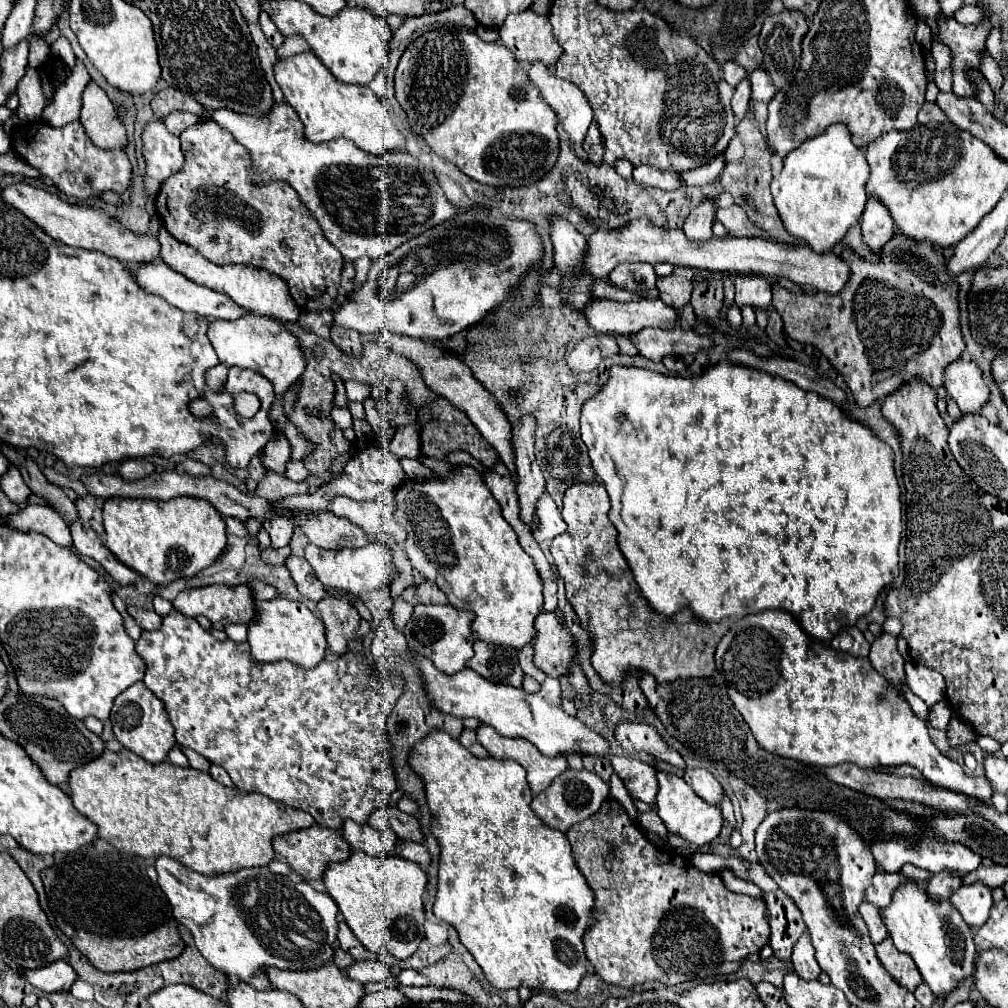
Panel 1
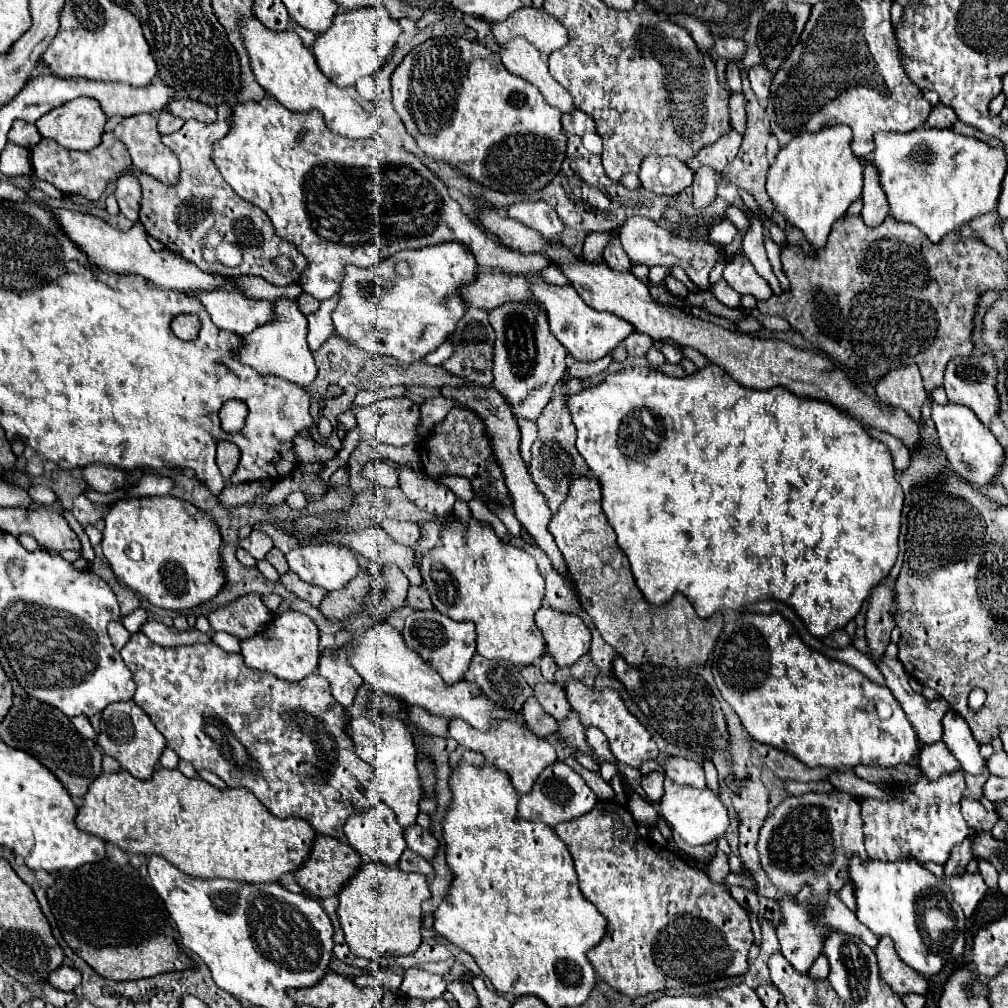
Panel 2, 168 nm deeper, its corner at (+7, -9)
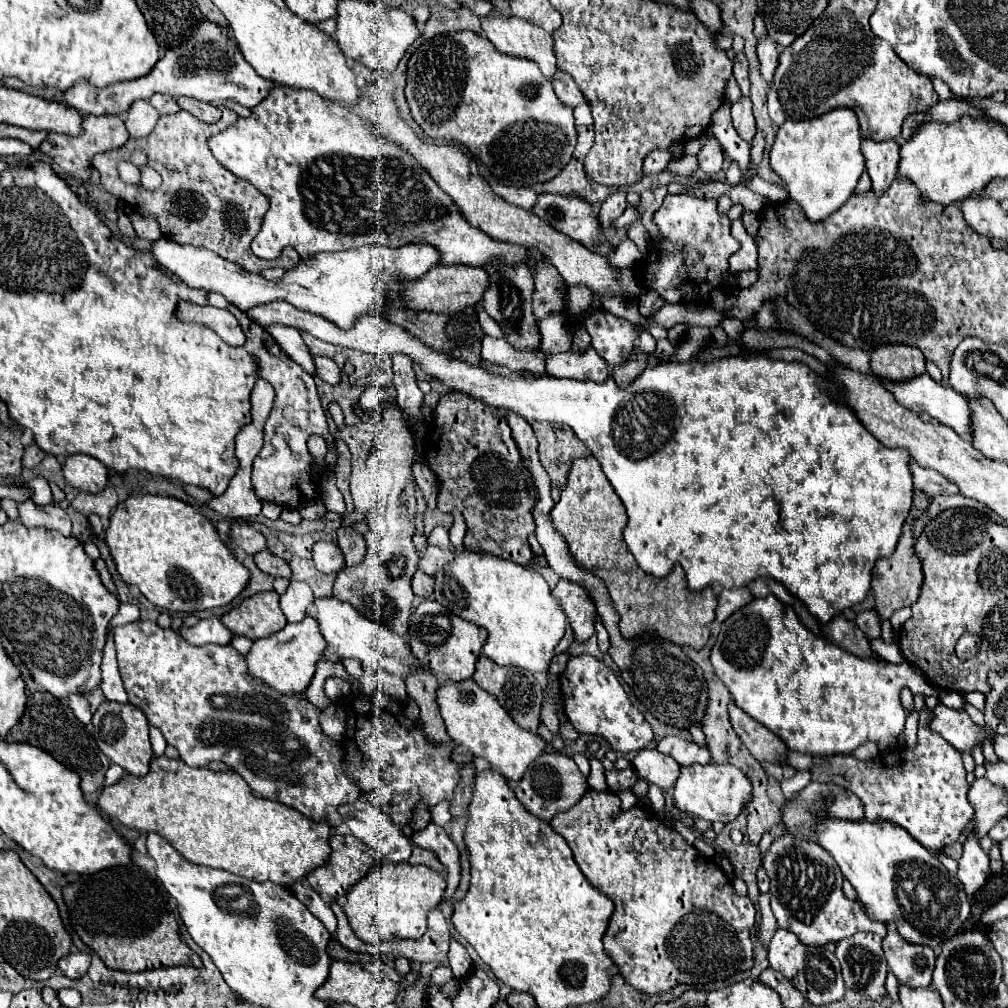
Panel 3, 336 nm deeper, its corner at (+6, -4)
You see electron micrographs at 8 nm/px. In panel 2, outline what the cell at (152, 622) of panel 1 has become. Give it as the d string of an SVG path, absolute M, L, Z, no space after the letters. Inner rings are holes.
M147 621L141 631L157 645L189 645L189 643L205 643L211 639L209 633L199 633L197 629L191 631L177 631L175 627L167 627L159 621Z

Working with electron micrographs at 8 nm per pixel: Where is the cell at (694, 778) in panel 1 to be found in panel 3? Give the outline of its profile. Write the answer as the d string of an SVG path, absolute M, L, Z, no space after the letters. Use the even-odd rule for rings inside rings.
M664 736L658 742L656 750L662 754L670 754L682 766L690 766L696 762L700 762L700 764L710 762L708 746L698 746L696 742L680 738L680 736Z

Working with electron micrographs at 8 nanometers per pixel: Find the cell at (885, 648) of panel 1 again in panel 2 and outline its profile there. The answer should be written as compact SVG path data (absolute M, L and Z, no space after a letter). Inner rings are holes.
M877 585L869 599L865 625L869 657L875 661L883 659L885 649L889 645L889 635L895 627L891 613L893 613L893 591L887 585Z

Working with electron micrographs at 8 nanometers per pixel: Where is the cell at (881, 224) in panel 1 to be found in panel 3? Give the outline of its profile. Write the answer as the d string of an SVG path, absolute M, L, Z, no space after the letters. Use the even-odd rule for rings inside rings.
M862 138L862 152L866 156L866 168L872 178L872 188L876 194L886 192L890 182L896 178L896 166L900 162L900 142L884 140L872 142L870 138Z

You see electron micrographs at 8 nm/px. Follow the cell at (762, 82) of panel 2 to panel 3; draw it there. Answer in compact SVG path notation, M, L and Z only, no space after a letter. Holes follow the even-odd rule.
M762 38L758 42L758 60L760 60L760 72L766 82L772 82L774 70L778 66L778 56L780 56L780 46L776 46L774 38Z

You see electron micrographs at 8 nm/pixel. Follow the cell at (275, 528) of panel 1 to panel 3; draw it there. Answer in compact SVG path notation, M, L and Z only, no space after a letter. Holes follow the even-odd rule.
M230 522L228 538L232 544L236 544L236 548L242 548L246 554L256 554L266 548L264 536L246 522Z

